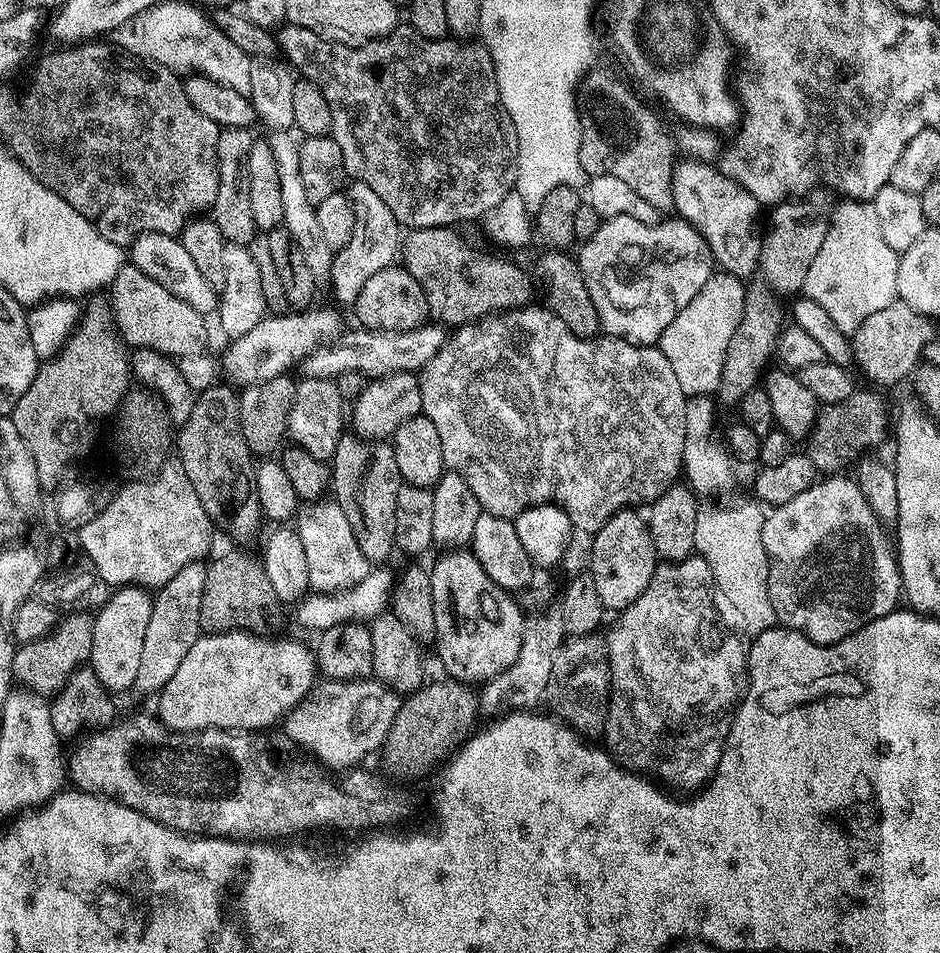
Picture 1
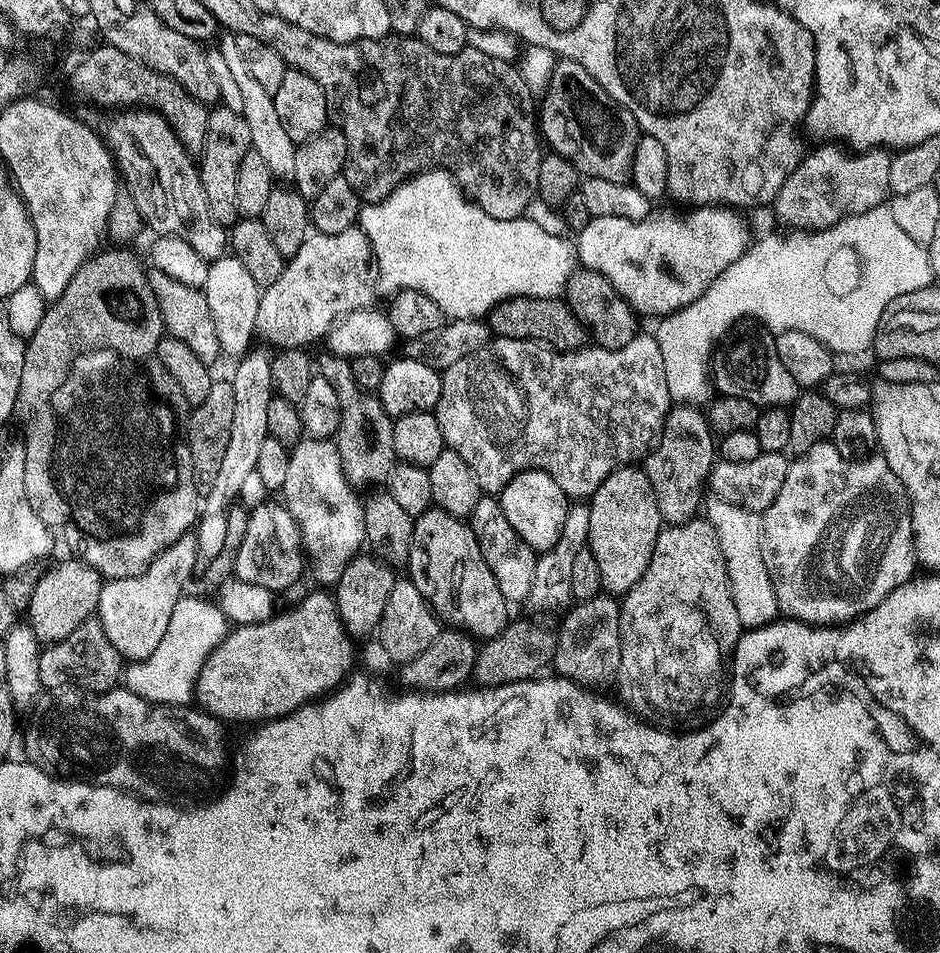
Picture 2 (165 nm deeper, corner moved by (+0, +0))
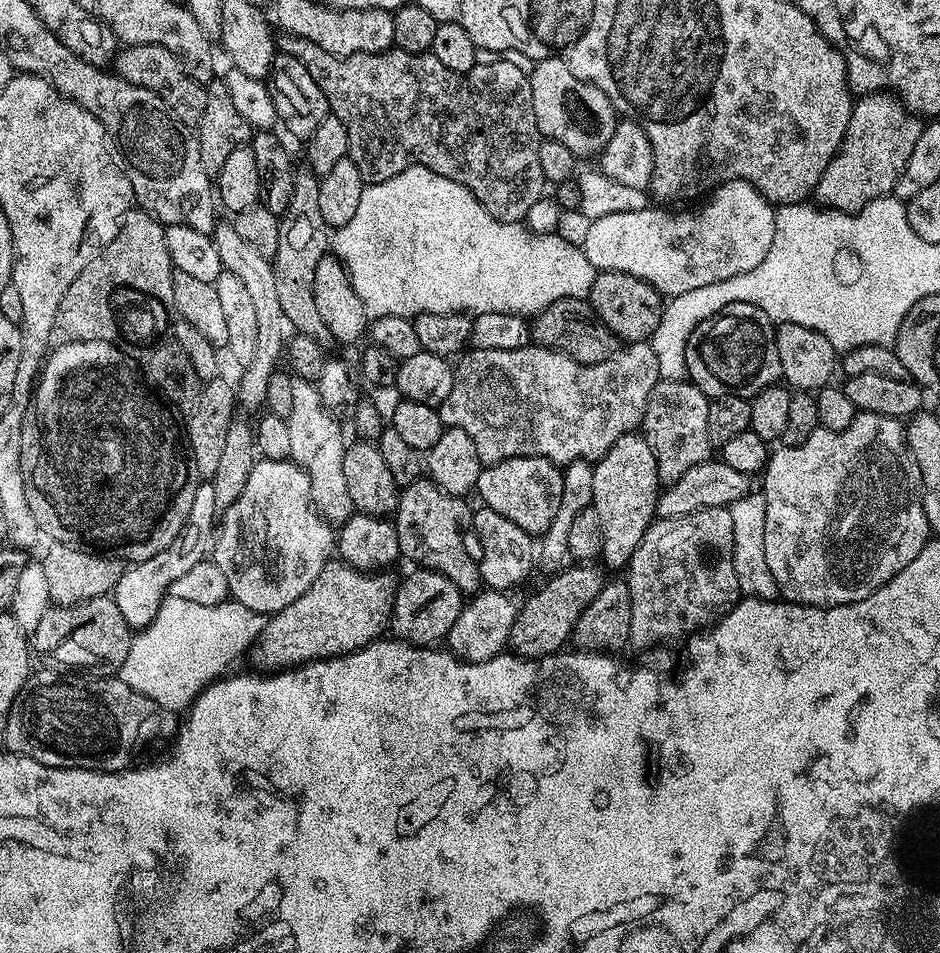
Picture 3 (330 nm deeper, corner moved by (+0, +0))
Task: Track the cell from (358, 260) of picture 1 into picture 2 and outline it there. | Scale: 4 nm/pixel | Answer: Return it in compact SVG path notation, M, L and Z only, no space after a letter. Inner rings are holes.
M357 226L350 230L342 230L342 234L329 236L321 232L310 234L306 242L302 242L302 246L298 248L298 254L285 263L282 278L278 278L278 282L261 291L256 336L268 344L273 344L273 349L276 350L307 349L308 344L314 343L315 340L323 341L341 316L359 308L373 307L375 300L372 299L375 298L376 292L378 293L378 272L374 267L372 243L363 229Z

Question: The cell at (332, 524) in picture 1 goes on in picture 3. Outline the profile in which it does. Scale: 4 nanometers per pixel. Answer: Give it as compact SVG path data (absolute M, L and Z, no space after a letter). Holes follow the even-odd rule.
M296 378L292 385L292 409L286 418L290 426L290 459L308 476L312 507L325 520L339 526L349 520L354 511L342 471L346 439L340 429L341 421L322 406L322 394L318 394L313 381Z

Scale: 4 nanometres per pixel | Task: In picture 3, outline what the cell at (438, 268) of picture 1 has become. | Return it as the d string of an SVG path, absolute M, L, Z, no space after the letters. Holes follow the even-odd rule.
M587 299L559 300L546 306L546 310L537 312L531 317L530 336L539 347L552 348L556 352L574 358L574 362L583 364L606 362L614 358L614 354L622 347L620 339L610 330L610 326L600 321Z

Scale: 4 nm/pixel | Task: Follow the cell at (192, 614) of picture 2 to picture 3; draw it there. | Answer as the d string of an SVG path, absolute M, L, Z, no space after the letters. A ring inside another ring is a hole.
M167 595L152 621L130 642L130 654L118 676L138 694L177 714L191 708L200 693L221 679L240 655L247 653L268 624L268 616L226 599L218 606L201 606Z

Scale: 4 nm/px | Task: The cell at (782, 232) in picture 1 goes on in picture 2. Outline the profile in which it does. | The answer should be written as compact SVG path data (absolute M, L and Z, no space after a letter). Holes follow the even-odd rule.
M831 142L816 146L812 153L801 159L798 167L782 182L782 190L778 190L774 201L776 216L788 230L801 232L821 232L823 228L834 226L848 216L856 216L867 208L879 208L889 199L890 162L892 156L884 150L860 150L853 154L843 147Z

